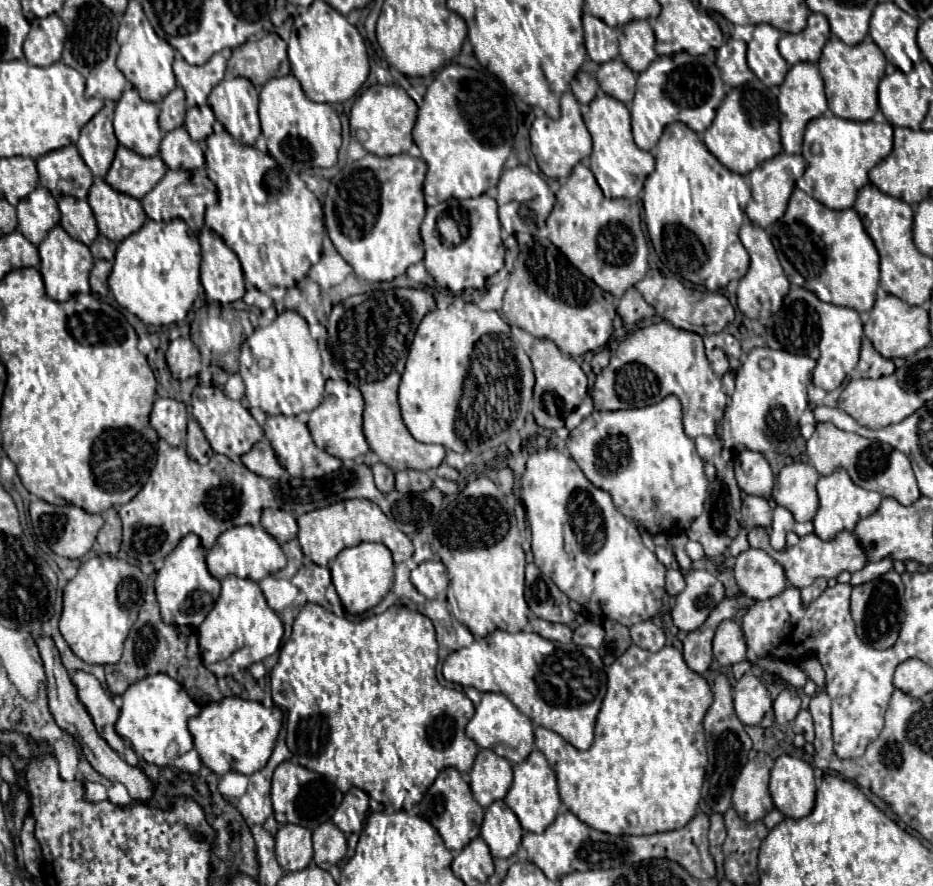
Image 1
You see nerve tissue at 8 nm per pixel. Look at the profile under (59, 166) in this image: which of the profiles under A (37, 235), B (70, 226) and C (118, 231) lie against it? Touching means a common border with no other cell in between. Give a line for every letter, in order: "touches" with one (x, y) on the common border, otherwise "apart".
A: touches (49, 191)
B: touches (72, 196)
C: touches (89, 188)

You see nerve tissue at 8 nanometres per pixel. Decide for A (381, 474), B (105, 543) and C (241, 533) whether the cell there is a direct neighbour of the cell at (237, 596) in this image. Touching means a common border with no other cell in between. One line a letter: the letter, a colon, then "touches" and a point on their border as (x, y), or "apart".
A: apart
B: apart
C: touches (240, 577)

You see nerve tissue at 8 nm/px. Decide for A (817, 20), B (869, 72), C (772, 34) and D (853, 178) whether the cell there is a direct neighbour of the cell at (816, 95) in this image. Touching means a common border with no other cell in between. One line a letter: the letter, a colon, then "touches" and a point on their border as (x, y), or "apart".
A: touches (803, 61)
B: touches (823, 84)
C: touches (785, 76)
D: touches (805, 129)

